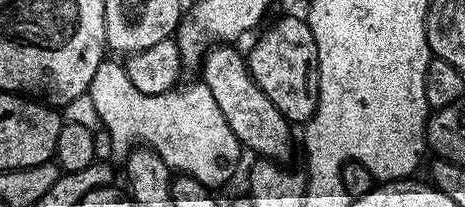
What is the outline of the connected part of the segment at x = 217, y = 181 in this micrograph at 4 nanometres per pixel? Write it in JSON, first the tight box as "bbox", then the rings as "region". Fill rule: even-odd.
{"bbox":[86,58,240,190],"region":[[[105,58],[94,74],[86,96],[92,99],[92,108],[100,115],[102,128],[113,138],[116,154],[127,153],[130,146],[143,142],[164,159],[169,169],[193,176],[207,188],[219,190],[240,164],[240,139],[230,130],[230,122],[222,118],[214,94],[210,94],[203,82],[190,85],[185,92],[180,91],[173,90],[164,96],[142,94],[142,90],[130,83],[123,63],[115,64],[112,58]]]}

